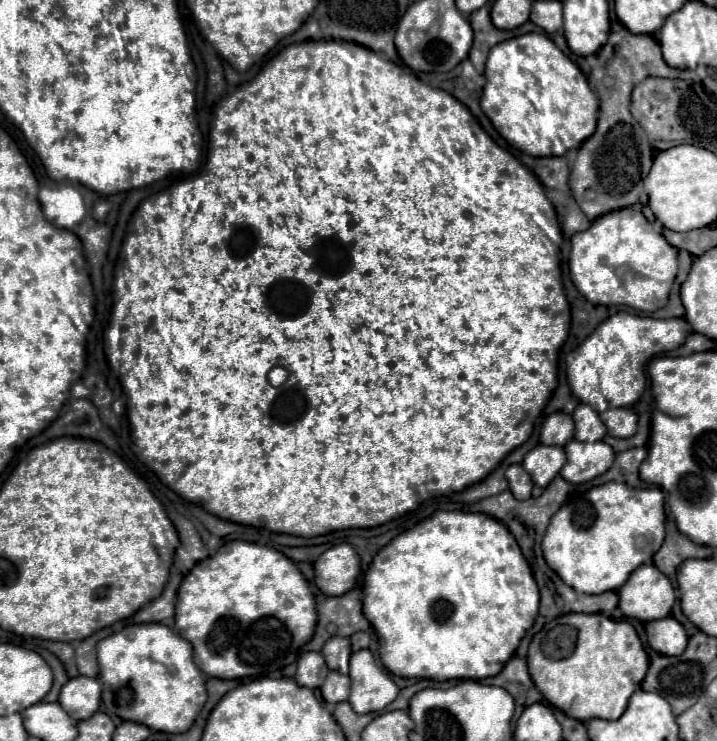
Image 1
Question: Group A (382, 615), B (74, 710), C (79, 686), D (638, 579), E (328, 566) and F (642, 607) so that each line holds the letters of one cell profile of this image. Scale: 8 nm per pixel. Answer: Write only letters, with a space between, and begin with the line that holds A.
A
B C
D F
E

